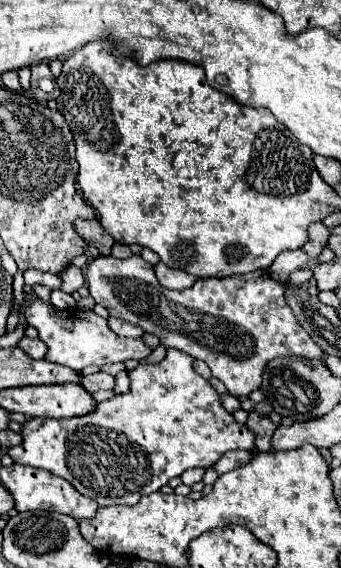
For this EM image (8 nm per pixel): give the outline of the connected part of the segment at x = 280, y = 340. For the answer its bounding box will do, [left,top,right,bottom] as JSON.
[86,255,324,397]

